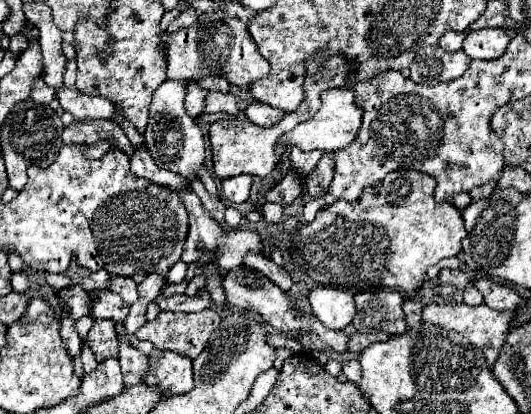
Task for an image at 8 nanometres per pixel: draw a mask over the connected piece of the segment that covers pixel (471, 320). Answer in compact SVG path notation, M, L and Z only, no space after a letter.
M431 303L431 305L425 305L423 307L423 313L421 313L421 323L431 323L431 325L437 325L437 327L443 327L443 329L451 329L451 331L457 331L461 333L471 345L479 347L485 355L485 359L488 361L489 370L492 372L493 365L499 355L499 349L501 345L505 343L505 337L513 325L513 317L515 311L507 311L507 313L499 313L499 311L493 311L489 309L487 305L479 305L479 307L469 307L465 303L459 303L459 305L437 305L437 303Z

